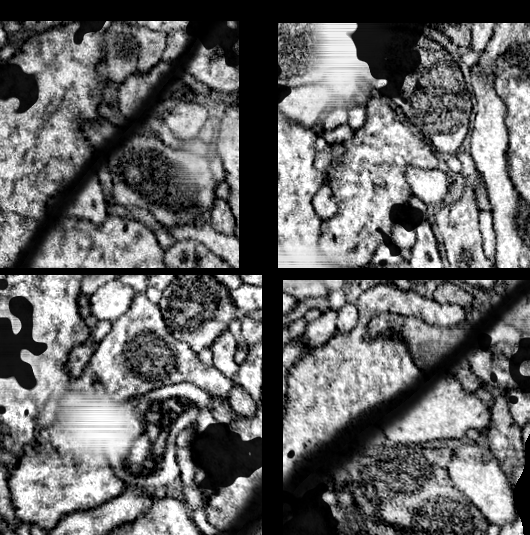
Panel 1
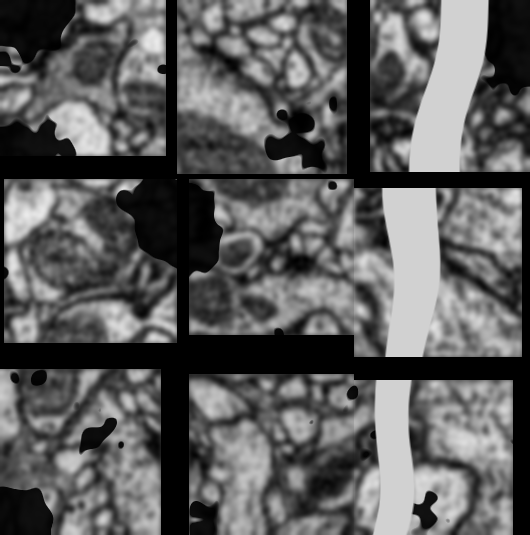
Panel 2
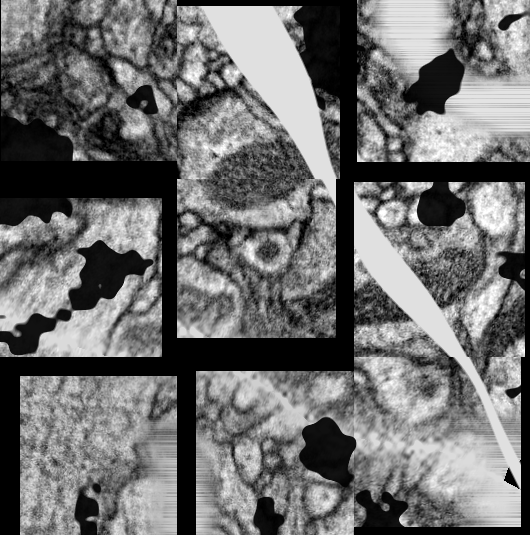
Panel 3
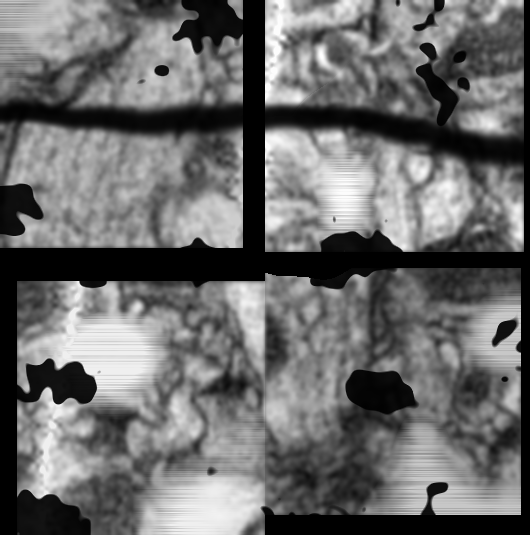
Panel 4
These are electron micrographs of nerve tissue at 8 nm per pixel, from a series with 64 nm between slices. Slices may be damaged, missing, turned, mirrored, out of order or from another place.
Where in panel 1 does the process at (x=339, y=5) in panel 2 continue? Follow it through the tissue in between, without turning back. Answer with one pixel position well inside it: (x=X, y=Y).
(x=162, y=280)

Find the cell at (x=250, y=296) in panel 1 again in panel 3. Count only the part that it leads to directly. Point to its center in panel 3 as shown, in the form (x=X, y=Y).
(x=183, y=34)

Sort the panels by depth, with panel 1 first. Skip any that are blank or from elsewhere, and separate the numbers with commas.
1, 2, 4, 3

